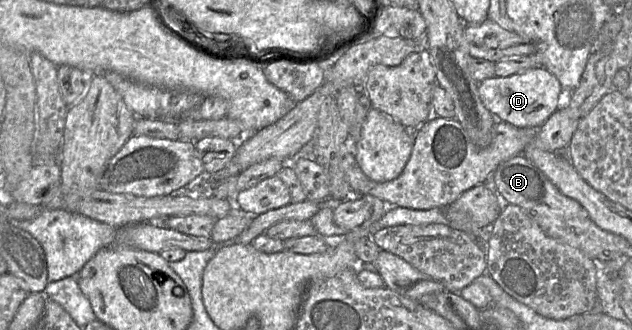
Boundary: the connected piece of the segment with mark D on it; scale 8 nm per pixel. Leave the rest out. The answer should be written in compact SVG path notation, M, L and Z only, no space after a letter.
M542 66L529 68L511 76L485 79L479 83L478 92L483 105L497 121L518 128L539 129L564 100L560 82Z

